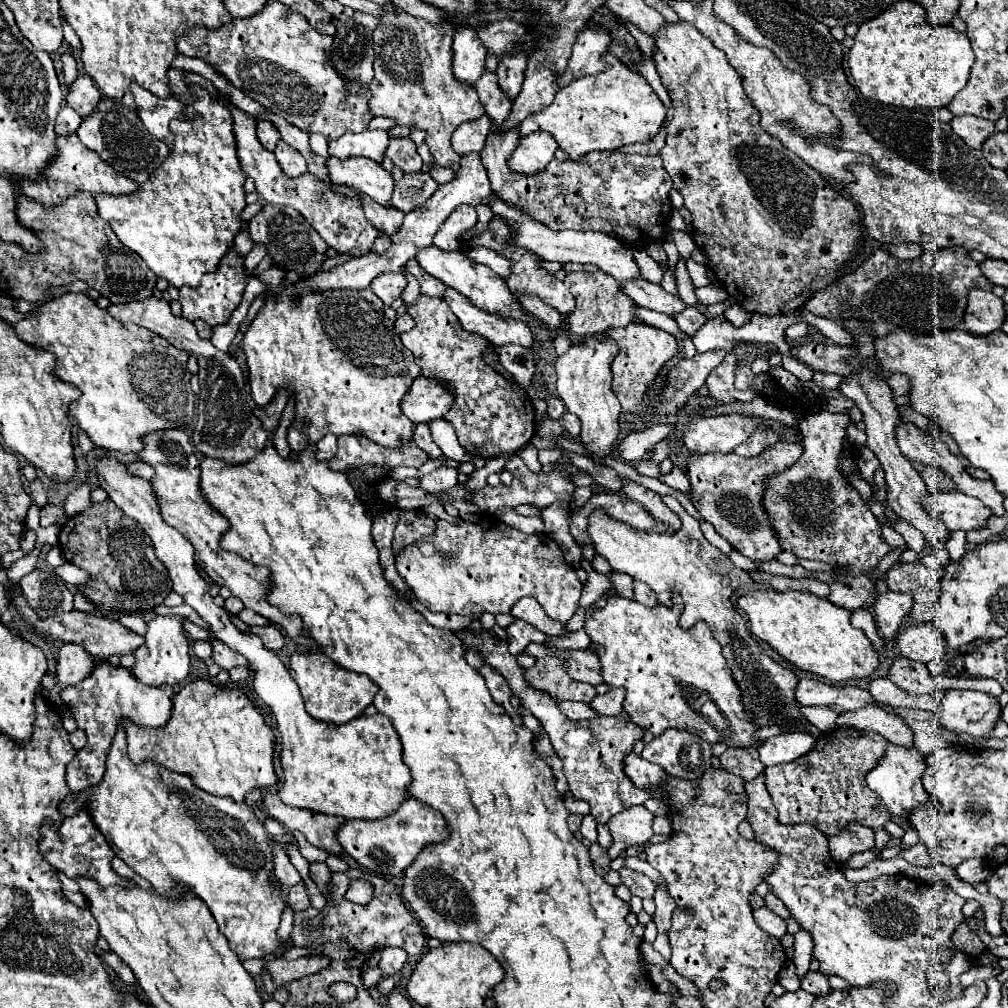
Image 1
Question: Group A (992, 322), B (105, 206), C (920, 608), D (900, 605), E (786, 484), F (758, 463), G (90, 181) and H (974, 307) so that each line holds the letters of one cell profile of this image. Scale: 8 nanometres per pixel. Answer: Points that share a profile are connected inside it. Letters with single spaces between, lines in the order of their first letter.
A H
B
C
D
E
F
G

